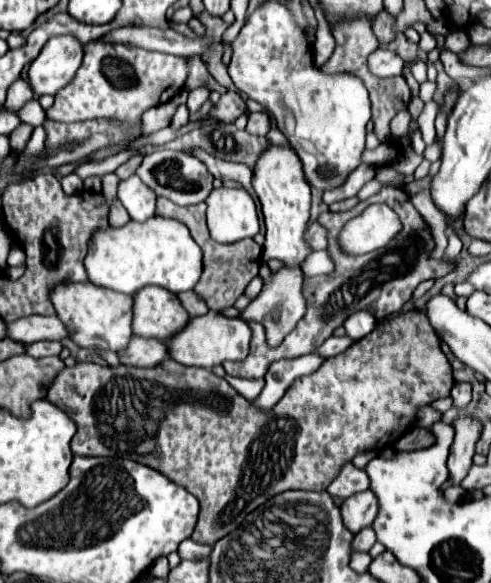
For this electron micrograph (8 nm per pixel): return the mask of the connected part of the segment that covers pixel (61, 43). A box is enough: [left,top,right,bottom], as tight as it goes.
[28,36,84,96]

